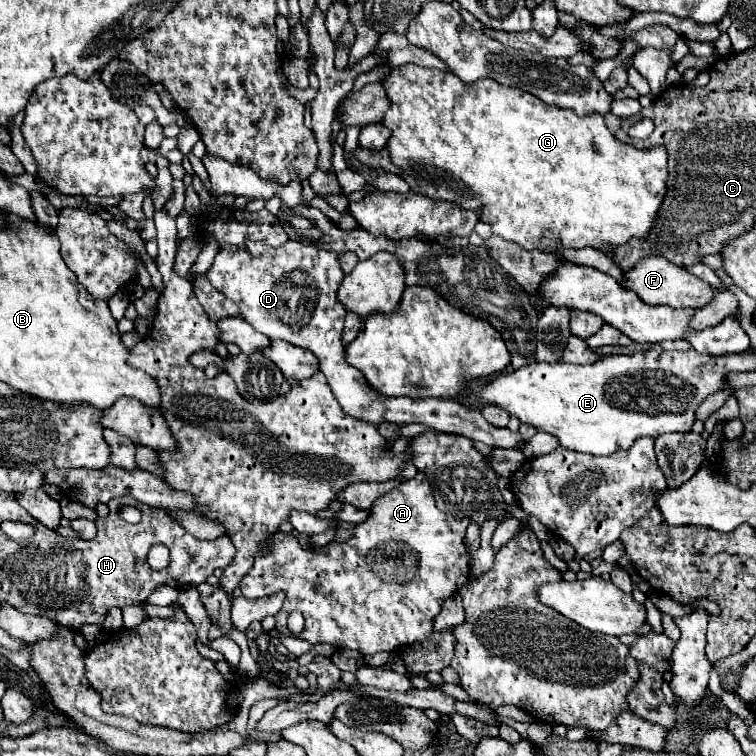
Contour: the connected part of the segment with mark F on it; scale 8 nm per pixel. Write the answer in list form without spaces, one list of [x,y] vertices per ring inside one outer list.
[[[658,257],[640,259],[632,269],[624,273],[624,279],[620,281],[620,285],[628,291],[634,291],[646,305],[670,305],[680,309],[686,309],[686,307],[696,309],[696,307],[704,307],[714,297],[714,291],[708,283],[690,275],[686,269]]]

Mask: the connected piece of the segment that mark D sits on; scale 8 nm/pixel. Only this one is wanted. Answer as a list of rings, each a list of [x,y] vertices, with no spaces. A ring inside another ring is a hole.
[[[244,241],[242,245],[222,245],[220,251],[216,253],[210,269],[206,271],[206,279],[226,299],[230,299],[238,305],[240,317],[244,321],[248,321],[256,331],[264,333],[270,339],[282,339],[286,343],[292,343],[296,347],[304,347],[304,349],[312,351],[318,357],[318,367],[326,375],[326,381],[328,381],[334,397],[338,399],[340,407],[344,411],[348,411],[350,415],[364,419],[368,423],[374,423],[374,425],[380,425],[384,421],[396,423],[398,427],[410,425],[410,423],[420,423],[434,431],[454,433],[454,435],[468,437],[472,441],[482,441],[488,447],[510,449],[510,447],[522,445],[520,433],[512,433],[510,429],[490,427],[490,423],[486,423],[486,419],[474,405],[464,405],[464,403],[458,403],[454,399],[444,399],[444,397],[440,397],[440,399],[438,397],[426,397],[426,399],[388,397],[386,399],[384,395],[380,395],[366,383],[364,375],[358,369],[354,369],[352,365],[346,363],[346,353],[344,353],[344,345],[342,345],[342,327],[344,327],[346,309],[336,299],[338,283],[344,279],[344,273],[340,271],[340,265],[338,265],[338,255],[334,255],[330,251],[322,251],[320,247],[314,247],[308,243],[300,243],[300,241],[286,241],[282,247],[270,247],[268,243],[262,243],[262,241],[260,243]]]

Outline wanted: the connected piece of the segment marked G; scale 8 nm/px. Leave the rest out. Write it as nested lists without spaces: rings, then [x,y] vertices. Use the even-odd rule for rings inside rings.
[[[402,65],[402,67],[390,67],[388,75],[380,81],[386,97],[390,99],[390,109],[382,117],[382,125],[392,131],[392,137],[388,139],[388,153],[390,161],[402,171],[400,177],[410,185],[412,193],[420,193],[424,197],[430,197],[432,201],[450,201],[464,209],[475,211],[482,207],[480,219],[492,227],[496,235],[500,235],[506,241],[514,241],[524,249],[540,249],[548,253],[556,253],[560,249],[568,247],[594,247],[600,251],[608,251],[610,245],[618,247],[624,245],[632,237],[646,237],[646,231],[650,231],[654,223],[654,213],[658,211],[662,203],[662,195],[666,193],[666,149],[654,147],[650,151],[640,151],[630,145],[622,145],[614,139],[614,135],[606,129],[602,115],[586,115],[578,117],[574,111],[562,111],[560,107],[550,107],[536,99],[534,95],[518,89],[518,87],[506,87],[496,83],[494,79],[480,79],[472,85],[464,83],[452,73],[424,69],[418,65]]]

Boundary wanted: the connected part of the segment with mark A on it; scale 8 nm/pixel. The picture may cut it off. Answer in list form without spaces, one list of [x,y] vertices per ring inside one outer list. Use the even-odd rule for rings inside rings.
[[[418,471],[414,479],[406,479],[396,489],[382,495],[372,505],[370,517],[362,525],[354,527],[354,535],[348,541],[332,541],[324,547],[304,549],[290,533],[278,531],[268,537],[266,549],[258,551],[254,567],[244,575],[240,591],[246,595],[246,599],[272,595],[274,589],[286,593],[284,605],[276,615],[276,629],[282,631],[282,635],[292,635],[286,627],[286,619],[292,611],[300,611],[306,623],[304,631],[300,631],[296,637],[312,645],[334,645],[336,641],[340,647],[356,649],[362,655],[394,651],[400,645],[412,645],[414,641],[430,639],[434,631],[434,619],[440,613],[444,599],[456,595],[468,581],[470,555],[464,545],[468,523],[470,519],[450,517],[436,507],[430,483],[426,475]]]

